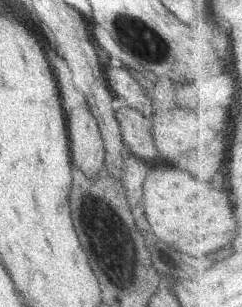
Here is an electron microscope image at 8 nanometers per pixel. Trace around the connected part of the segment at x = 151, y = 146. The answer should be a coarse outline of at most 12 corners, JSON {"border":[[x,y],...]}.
{"border":[[120,103],[115,117],[127,153],[160,156],[152,117]]}

